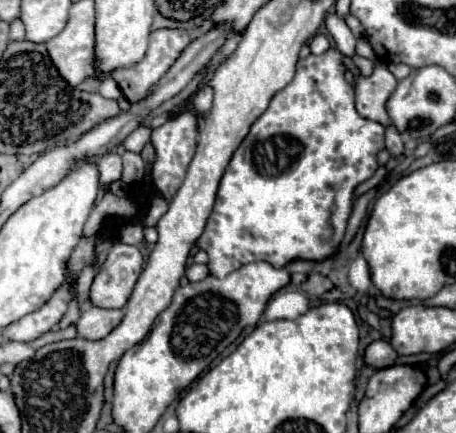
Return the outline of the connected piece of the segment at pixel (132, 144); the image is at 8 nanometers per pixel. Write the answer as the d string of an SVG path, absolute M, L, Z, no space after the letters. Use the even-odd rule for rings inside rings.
M141 126L141 128L137 128L135 132L131 132L131 134L129 134L129 138L125 138L123 146L125 146L125 150L141 152L141 150L143 150L143 146L145 146L145 142L149 140L149 136L151 136L151 130L149 130L147 126Z

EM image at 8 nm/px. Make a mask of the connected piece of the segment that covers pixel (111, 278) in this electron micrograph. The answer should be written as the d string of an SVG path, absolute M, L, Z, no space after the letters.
M115 242L107 254L107 258L99 264L93 284L89 288L89 302L99 308L123 308L135 288L135 282L143 270L143 256L137 246Z

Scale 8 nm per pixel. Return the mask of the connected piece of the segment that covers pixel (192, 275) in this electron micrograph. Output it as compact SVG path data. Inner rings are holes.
M191 264L191 266L187 268L187 278L189 278L189 282L199 282L199 280L203 280L207 274L209 274L209 270L207 270L205 264Z

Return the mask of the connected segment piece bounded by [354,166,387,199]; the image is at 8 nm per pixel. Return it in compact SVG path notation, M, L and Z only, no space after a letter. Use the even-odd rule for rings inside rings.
M379 166L379 168L375 171L375 174L367 181L363 182L354 190L354 199L357 199L360 195L370 190L371 188L377 186L383 177L386 174L386 167Z

